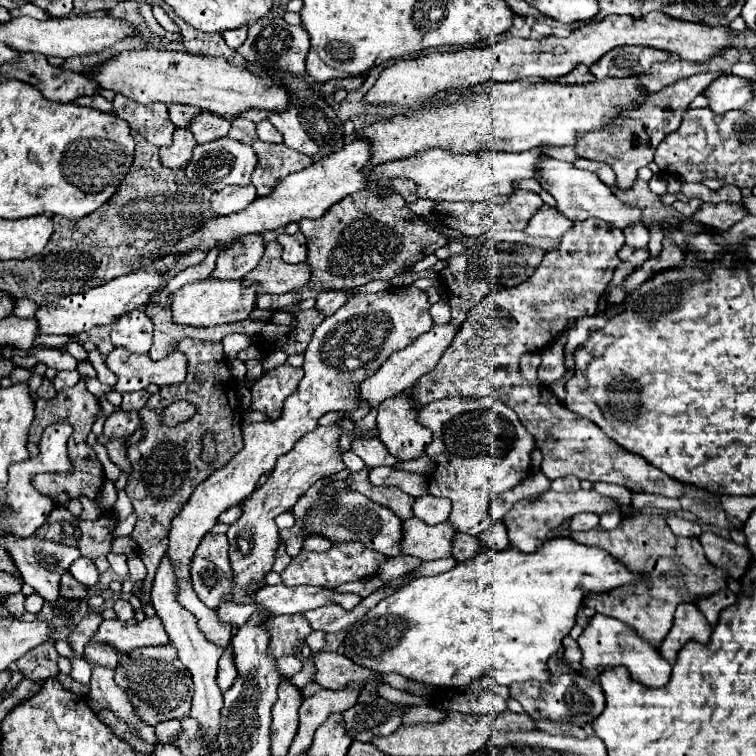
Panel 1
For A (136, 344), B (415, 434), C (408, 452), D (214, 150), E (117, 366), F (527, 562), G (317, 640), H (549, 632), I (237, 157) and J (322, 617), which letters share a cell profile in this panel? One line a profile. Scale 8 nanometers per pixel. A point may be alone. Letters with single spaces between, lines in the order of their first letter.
A
B C
D I
E
F H
G
J

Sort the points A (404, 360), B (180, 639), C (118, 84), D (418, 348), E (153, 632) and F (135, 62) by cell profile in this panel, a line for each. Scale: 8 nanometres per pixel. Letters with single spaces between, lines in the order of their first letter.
A D
B
C F
E

